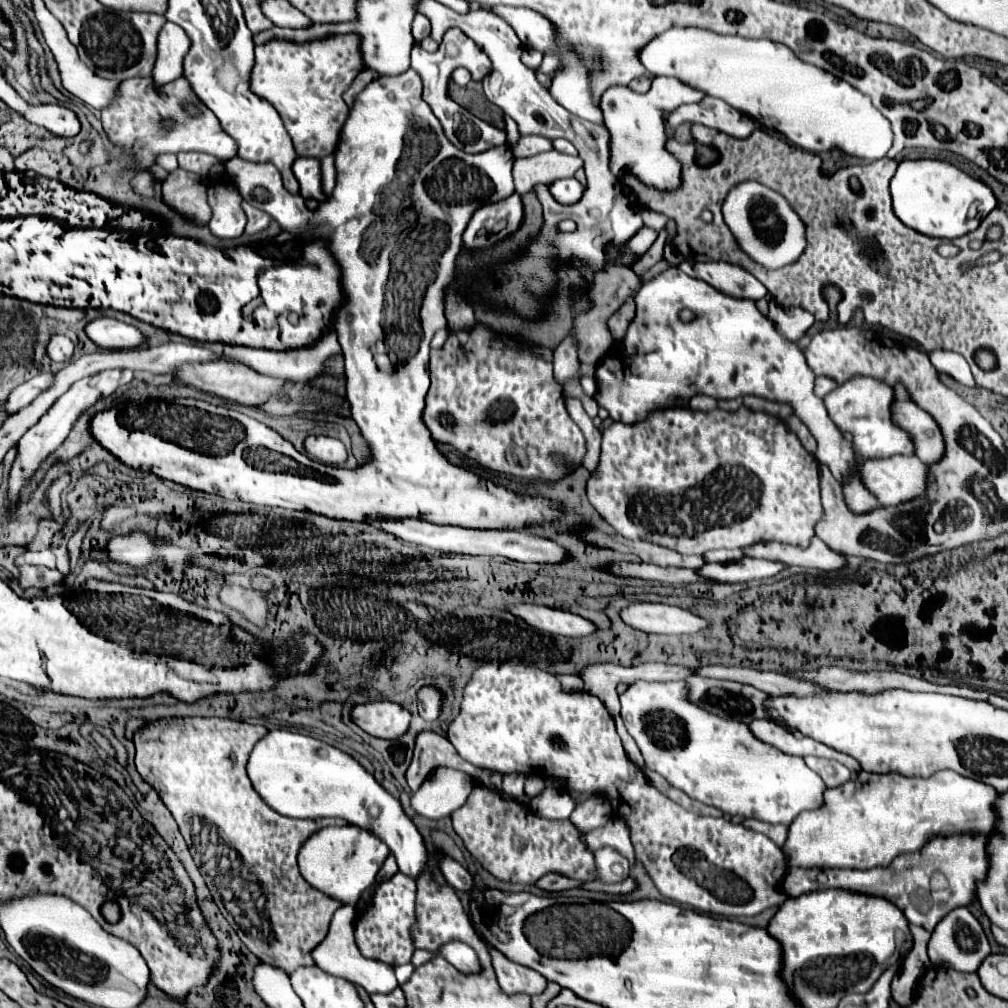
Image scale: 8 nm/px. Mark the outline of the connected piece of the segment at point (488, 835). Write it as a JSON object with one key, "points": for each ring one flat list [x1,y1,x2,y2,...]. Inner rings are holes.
{"points":[[474,786,468,802,460,810,456,810,456,814,452,814,452,826,456,834,464,840,468,852,498,880,512,882,512,884,536,884,542,876,550,872,582,882,598,880,594,854,584,844,582,832,570,820,558,822,558,820,540,818,530,810,518,808,518,802,514,798,506,798,502,792,496,794,496,790,484,790,484,786]]}

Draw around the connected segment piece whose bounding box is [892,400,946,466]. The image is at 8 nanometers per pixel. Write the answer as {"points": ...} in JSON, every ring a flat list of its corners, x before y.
{"points":[[896,400,892,404,892,418,898,426,912,430,912,434,916,436,916,456,922,462,932,466,944,458,944,434,934,418,930,414,924,414,924,410,916,402]]}

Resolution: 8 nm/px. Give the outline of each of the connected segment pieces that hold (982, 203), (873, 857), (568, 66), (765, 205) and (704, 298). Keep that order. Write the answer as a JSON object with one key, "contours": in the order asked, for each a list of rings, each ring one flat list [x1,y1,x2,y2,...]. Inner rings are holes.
{"contours":[[[904,160,890,182,894,212,906,226,936,238,960,238,980,226,996,208,992,190,980,180,970,178,956,166,942,160]],[[940,770,930,778,908,778,902,774,876,774,876,772,860,772,850,782,838,788,828,788,824,792,824,806,818,810,798,814,796,822,792,822,788,840,782,846,784,854,788,854,788,866,802,868,856,868,870,870,876,866,888,866,896,856,916,852,928,842,932,836,950,836,958,832,988,832,998,822,996,818,996,802,1000,800,1000,792,990,784,976,782,974,778,960,776,952,770]],[[560,48,560,62,564,68,554,74,550,84,550,94,570,114,602,124,600,108,592,106,588,74,584,72,578,60,580,58,574,52,570,52,570,48]],[[748,180,736,184,722,206,724,222,734,234,738,246,758,264,768,270,794,264,806,250,806,226,790,202,776,190]],[[668,268,666,272,658,274,656,278,652,278,640,288,640,292,636,294,636,318,630,322,624,340,618,344,618,354,614,360,620,362,618,368,612,368,610,366,612,360,610,360,610,362,602,362,596,370,596,378,598,378,596,402,610,412,612,420,620,420,628,424,638,422,644,420,654,410,670,408,676,404,688,406,688,400,694,394,708,394,714,396,716,400,720,398,730,400,738,396,756,394,768,400,792,404,794,414,800,416,800,420,810,428,810,432,818,442,818,450,816,450,818,462,826,464,836,480,844,480,856,464,852,442,844,438,844,434,828,418,822,398,814,396,812,392,816,376,808,368,800,348,794,342,782,338,774,330,772,322,756,308,754,300,722,294,720,290,712,288,706,282,686,276,680,268],[682,308,694,312,692,322,680,320,678,312]]]}

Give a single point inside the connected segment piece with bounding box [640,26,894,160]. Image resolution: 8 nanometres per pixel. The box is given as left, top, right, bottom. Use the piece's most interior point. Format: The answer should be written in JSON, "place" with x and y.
{"place":[817,111]}

